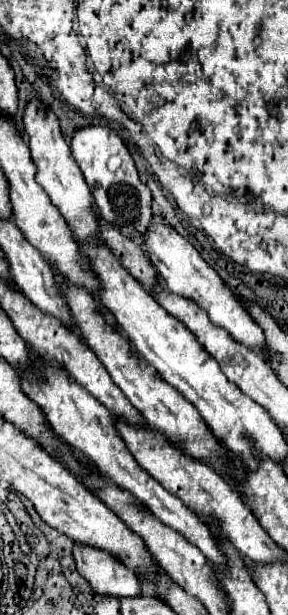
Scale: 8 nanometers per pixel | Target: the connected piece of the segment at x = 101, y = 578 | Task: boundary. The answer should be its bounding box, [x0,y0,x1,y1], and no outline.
[75,544,141,598]

